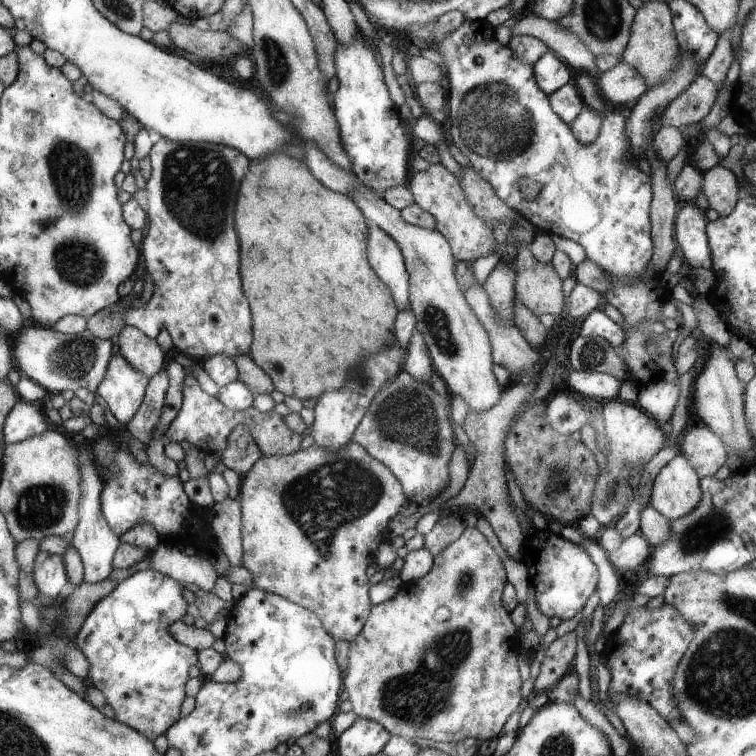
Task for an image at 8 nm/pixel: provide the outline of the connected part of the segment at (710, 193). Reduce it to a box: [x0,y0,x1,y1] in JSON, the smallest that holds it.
[702,164,742,217]

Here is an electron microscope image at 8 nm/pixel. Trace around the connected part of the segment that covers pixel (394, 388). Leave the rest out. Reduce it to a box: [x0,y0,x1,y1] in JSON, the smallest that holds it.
[352,370,456,506]

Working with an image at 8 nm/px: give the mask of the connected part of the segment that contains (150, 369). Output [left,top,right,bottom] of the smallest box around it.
[118,325,166,378]

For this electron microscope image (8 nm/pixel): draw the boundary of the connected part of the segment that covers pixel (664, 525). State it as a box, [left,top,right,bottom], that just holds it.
[639,502,674,548]

